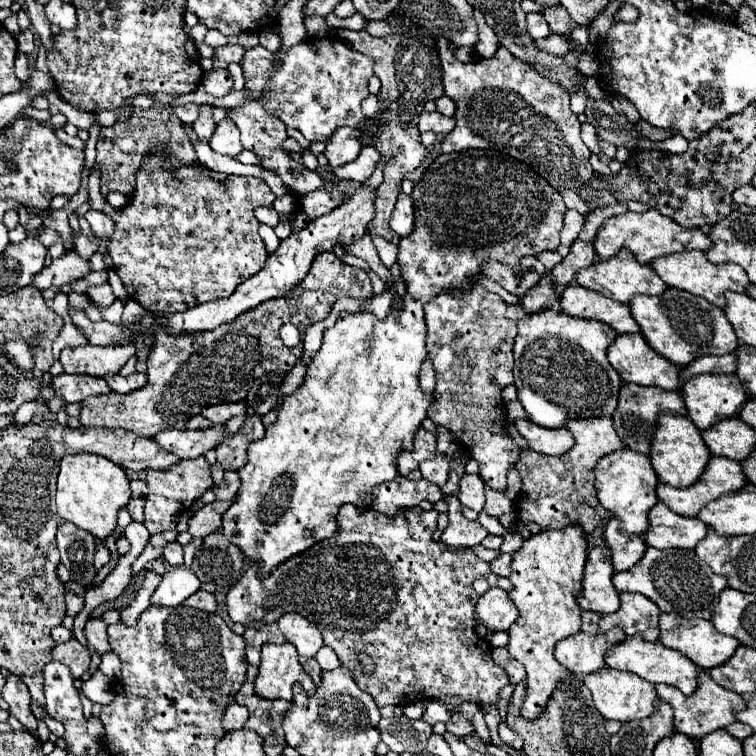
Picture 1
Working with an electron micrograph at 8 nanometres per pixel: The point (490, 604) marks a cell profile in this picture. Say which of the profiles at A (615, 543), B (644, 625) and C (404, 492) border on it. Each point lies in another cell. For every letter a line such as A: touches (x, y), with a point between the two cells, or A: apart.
A: apart
B: apart
C: apart

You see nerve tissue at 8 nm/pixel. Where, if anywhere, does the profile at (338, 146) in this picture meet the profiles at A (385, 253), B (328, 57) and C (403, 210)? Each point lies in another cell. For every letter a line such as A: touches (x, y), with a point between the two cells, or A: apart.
A: apart
B: touches (340, 127)
C: apart

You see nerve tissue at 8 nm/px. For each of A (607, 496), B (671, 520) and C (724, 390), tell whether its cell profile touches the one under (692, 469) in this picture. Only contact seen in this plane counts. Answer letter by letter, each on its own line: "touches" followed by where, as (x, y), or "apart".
A: touches (654, 468)
B: apart
C: touches (694, 423)

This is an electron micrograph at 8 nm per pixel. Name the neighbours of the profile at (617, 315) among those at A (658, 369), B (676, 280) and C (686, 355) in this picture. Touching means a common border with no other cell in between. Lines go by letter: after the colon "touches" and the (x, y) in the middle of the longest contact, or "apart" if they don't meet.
A: touches (628, 332)
B: apart
C: touches (634, 318)

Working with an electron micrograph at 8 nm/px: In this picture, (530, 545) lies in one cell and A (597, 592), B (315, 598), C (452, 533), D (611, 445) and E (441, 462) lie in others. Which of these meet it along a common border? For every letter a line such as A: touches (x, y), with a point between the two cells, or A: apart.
A: touches (581, 583)
B: touches (512, 584)
C: apart
D: touches (565, 527)
E: apart

